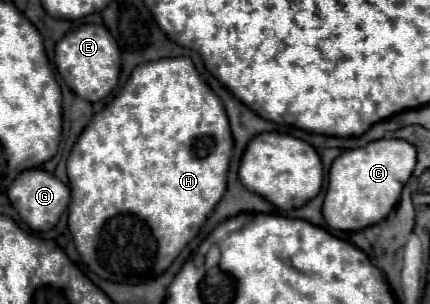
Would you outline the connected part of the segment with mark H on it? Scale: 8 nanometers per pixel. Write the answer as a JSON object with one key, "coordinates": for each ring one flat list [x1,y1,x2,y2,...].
{"coordinates":[[175,57,175,59,159,59,149,61,133,69,131,79,121,89,121,93,115,97,111,105,107,105,101,113,93,117,93,121,83,129,79,135,69,159,67,159,67,175,69,175,69,187,71,187,71,203,69,203,69,231,73,235,75,247,83,259,83,263,97,273,99,277,113,281,113,283,149,283,155,277,159,277,183,251,183,247,199,233,201,225,209,217,209,213,215,209,215,205,221,201,223,193,227,191,227,171,229,161,233,153,233,137,227,113,223,109,221,99,211,91,211,87,199,77,193,61,189,57]]}

